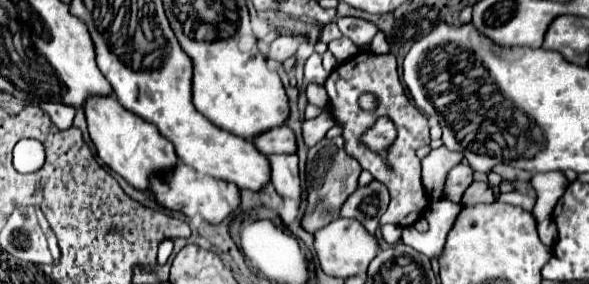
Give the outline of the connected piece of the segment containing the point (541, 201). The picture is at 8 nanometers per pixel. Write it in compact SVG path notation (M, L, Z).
M541 172L531 178L531 184L537 194L533 215L539 223L551 217L557 200L563 196L563 190L569 186L563 172Z

